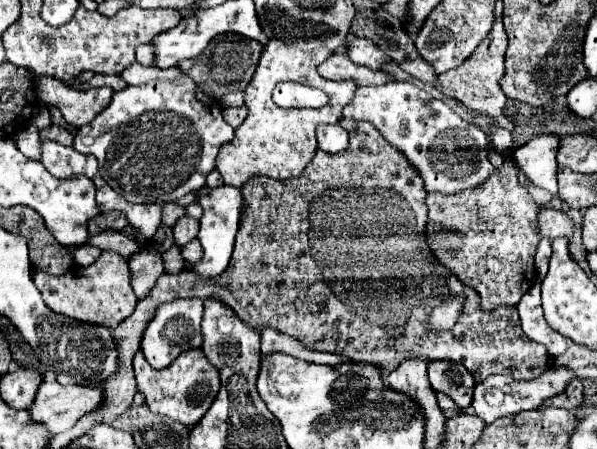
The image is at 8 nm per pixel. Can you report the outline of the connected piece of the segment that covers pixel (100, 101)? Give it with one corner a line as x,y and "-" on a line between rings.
35,78
35,94
43,104
57,106
63,114
63,118
73,126
89,124
101,108
105,108
111,102
113,88
101,86
101,88
89,88
89,90
77,90
71,86
61,84
55,78

